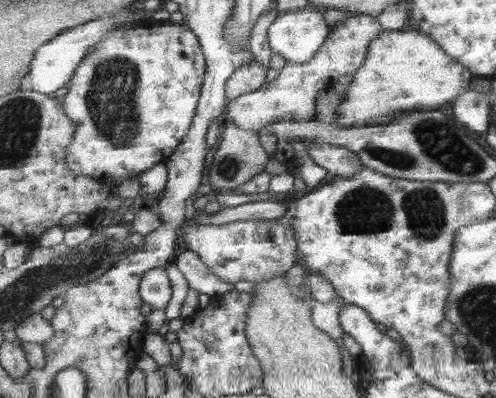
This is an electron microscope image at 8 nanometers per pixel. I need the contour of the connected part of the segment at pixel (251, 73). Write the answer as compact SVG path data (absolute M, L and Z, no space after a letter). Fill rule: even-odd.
M257 62L240 66L226 84L226 97L233 101L262 88L269 67Z

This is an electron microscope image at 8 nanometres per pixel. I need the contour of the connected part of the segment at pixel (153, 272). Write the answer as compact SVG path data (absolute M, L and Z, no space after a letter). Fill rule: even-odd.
M166 267L148 270L140 284L142 299L153 309L165 311L172 299L173 289Z

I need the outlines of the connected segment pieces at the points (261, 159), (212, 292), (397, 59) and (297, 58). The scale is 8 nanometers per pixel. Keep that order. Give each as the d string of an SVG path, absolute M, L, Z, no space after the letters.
M226 121L222 139L210 167L210 184L215 190L240 188L253 180L255 176L266 171L270 159L267 150L261 146L261 140L259 140L259 134L256 131L248 131L232 121Z
M182 250L175 264L187 277L190 288L209 297L224 295L235 286L217 276L203 261L197 253L191 250Z
M384 30L375 40L371 43L369 54L367 55L365 64L357 71L357 74L354 76L354 81L351 83L349 87L348 94L345 94L345 98L343 98L342 103L337 108L338 117L336 118L336 122L333 124L339 124L339 126L343 126L343 128L354 127L355 123L358 123L358 126L365 126L365 120L367 118L375 118L375 116L385 116L387 114L397 116L397 114L403 114L402 112L410 112L410 110L416 110L421 112L427 111L437 111L443 106L447 106L447 104L453 103L457 96L461 96L465 94L468 90L470 90L471 79L475 77L475 74L465 65L455 60L455 57L452 57L450 54L446 53L446 50L443 50L443 47L430 35L427 33L423 33L421 30L408 30L408 31L389 31Z
M309 4L301 10L278 14L267 32L269 46L273 53L281 55L286 61L305 64L326 44L326 38L330 36L330 31L331 27L328 25L325 15L314 10L312 4Z

